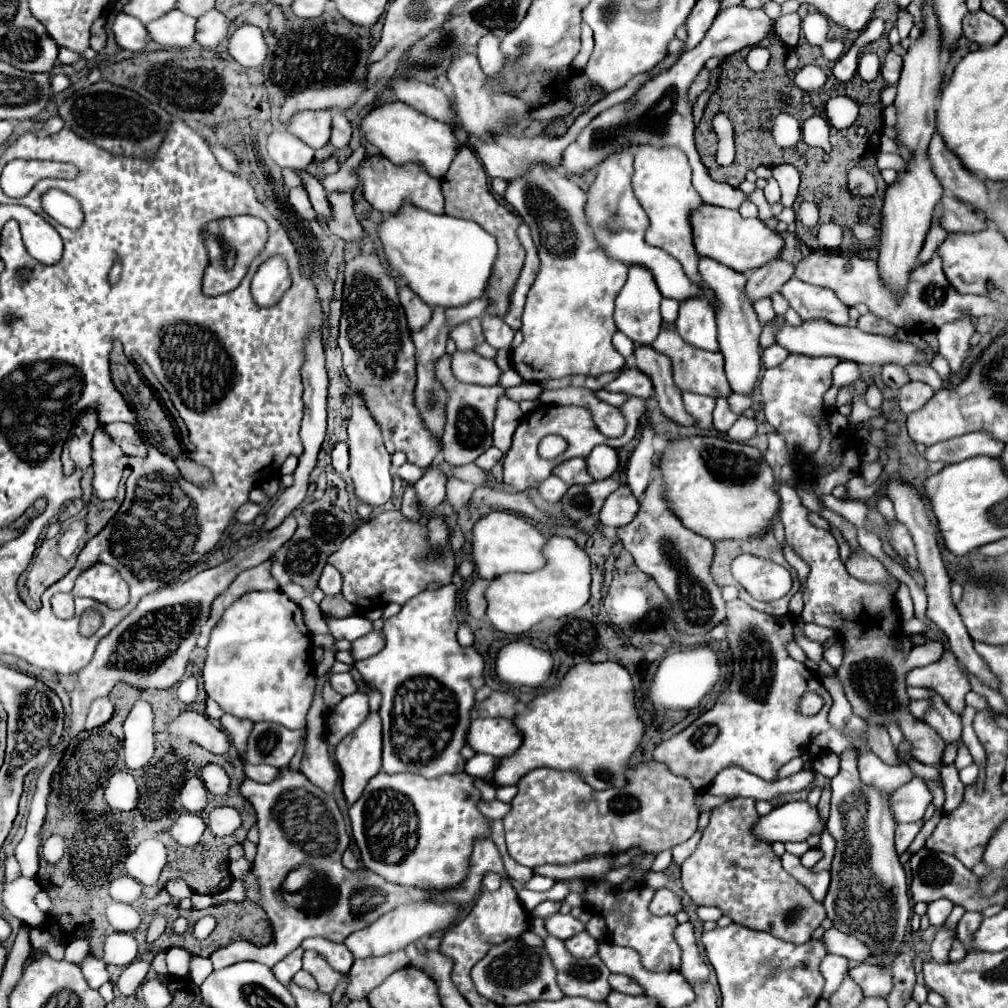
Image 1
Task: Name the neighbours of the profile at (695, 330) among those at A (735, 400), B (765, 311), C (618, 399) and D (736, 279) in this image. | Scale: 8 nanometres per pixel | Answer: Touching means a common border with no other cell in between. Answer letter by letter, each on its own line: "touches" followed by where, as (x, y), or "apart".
A: apart
B: apart
C: apart
D: touches (716, 329)

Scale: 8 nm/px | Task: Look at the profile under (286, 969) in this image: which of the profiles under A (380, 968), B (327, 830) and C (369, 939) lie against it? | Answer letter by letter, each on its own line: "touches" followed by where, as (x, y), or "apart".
A: apart
B: touches (285, 955)
C: apart

